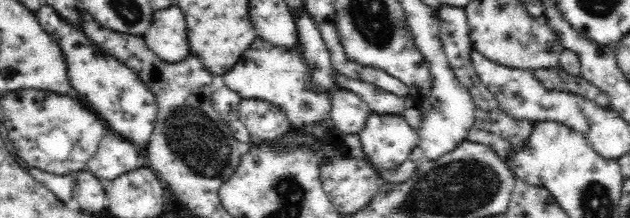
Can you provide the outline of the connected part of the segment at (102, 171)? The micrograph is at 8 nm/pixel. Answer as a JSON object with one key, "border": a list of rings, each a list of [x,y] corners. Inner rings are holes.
{"border":[[[107,135],[99,142],[99,149],[87,163],[87,169],[99,179],[115,179],[121,173],[143,167],[147,159],[137,151],[137,147],[119,135]]]}

